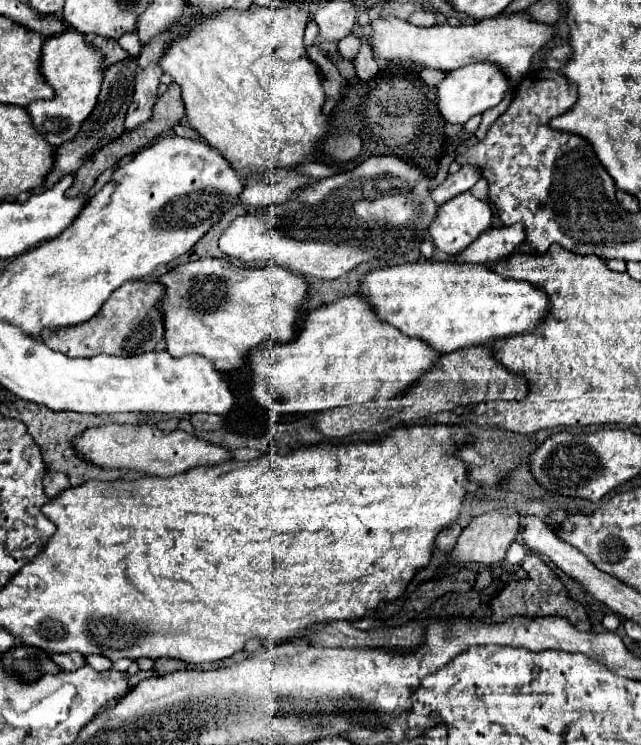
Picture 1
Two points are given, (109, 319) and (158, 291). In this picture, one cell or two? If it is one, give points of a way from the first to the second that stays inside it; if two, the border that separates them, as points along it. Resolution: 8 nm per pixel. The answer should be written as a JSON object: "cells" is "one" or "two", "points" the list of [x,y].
{"cells":"one","points":[[136,316]]}

